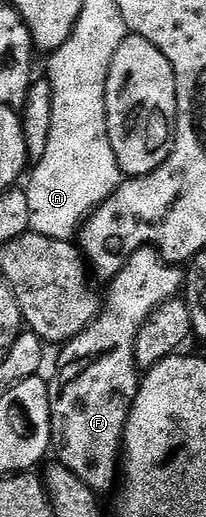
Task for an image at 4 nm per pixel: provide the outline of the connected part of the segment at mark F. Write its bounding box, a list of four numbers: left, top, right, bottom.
[52,246,184,494]

